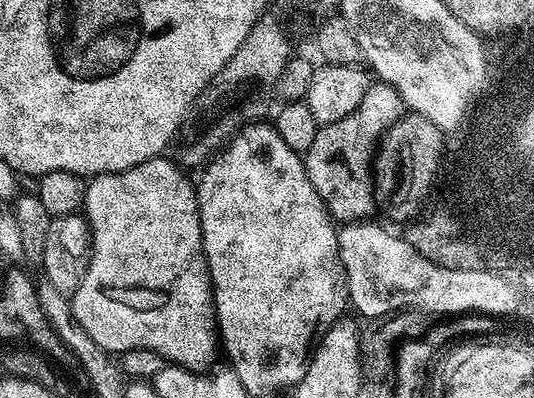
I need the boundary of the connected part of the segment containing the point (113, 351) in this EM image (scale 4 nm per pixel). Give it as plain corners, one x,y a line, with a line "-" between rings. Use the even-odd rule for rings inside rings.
161,155
151,157
146,163
138,167
130,167
121,173
101,173
87,182
84,190
83,216
88,218
88,225
92,228
92,258
86,267
86,275
82,283
71,294
70,302
72,314
90,335
90,339
109,355
122,355
131,349
149,349
158,351
165,362
173,365
183,365
185,369
200,371
203,365
208,365
218,353
218,330
216,327
216,306
212,304
212,280
208,274
208,264
204,258
204,244
202,243
202,227
200,226
200,208
196,202
196,191
193,182
184,178
185,173
175,160

